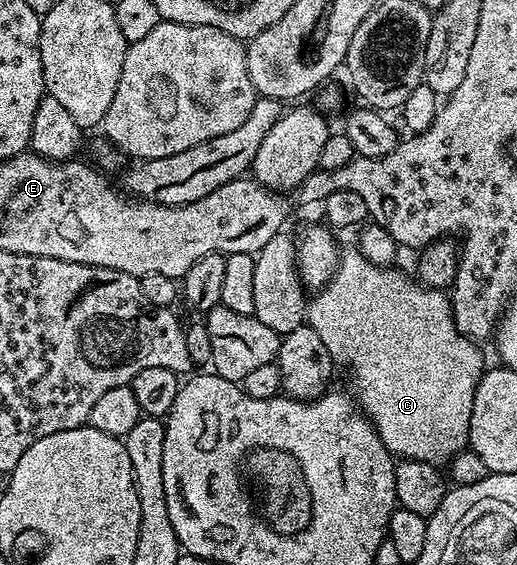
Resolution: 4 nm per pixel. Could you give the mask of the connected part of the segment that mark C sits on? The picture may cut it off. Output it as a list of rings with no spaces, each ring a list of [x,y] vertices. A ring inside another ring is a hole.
[[[360,250],[353,252],[342,251],[337,261],[337,269],[333,271],[333,277],[320,285],[317,297],[310,299],[307,304],[307,324],[319,334],[323,346],[327,346],[327,354],[331,354],[334,365],[343,367],[349,371],[349,384],[351,395],[357,402],[358,408],[373,424],[373,429],[379,434],[383,446],[393,453],[394,457],[401,460],[418,460],[436,466],[444,466],[449,459],[452,461],[466,451],[469,442],[469,427],[471,426],[471,406],[475,402],[475,386],[481,381],[482,372],[486,371],[487,364],[481,361],[481,352],[476,343],[465,337],[459,331],[453,321],[453,305],[450,297],[441,290],[430,290],[422,286],[416,279],[408,280],[401,272],[389,272],[388,267],[374,264],[367,259]]]

